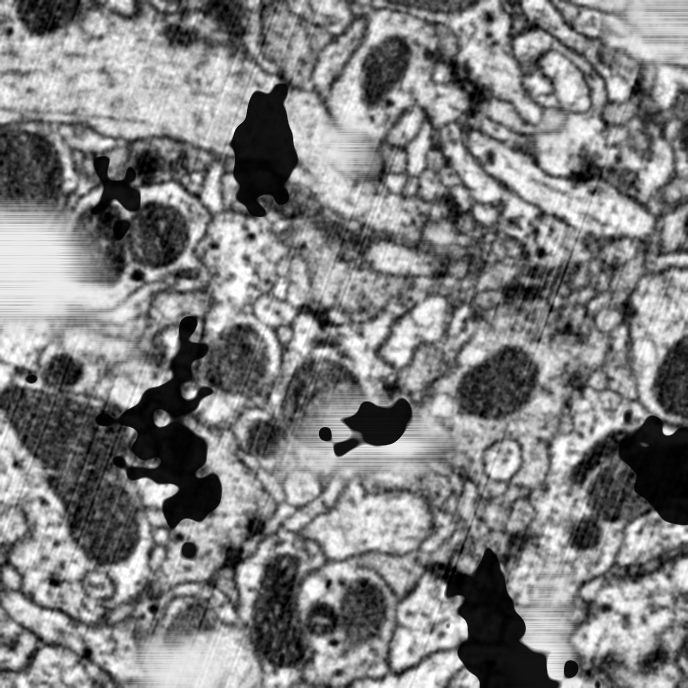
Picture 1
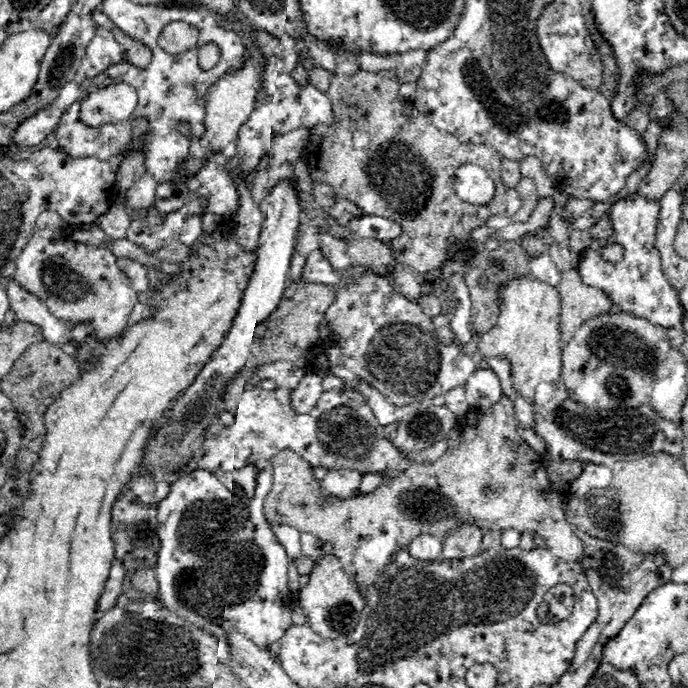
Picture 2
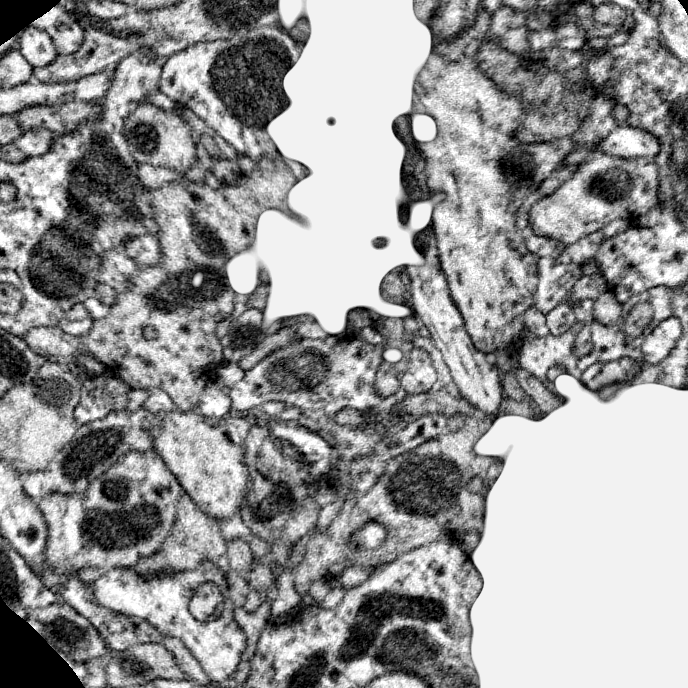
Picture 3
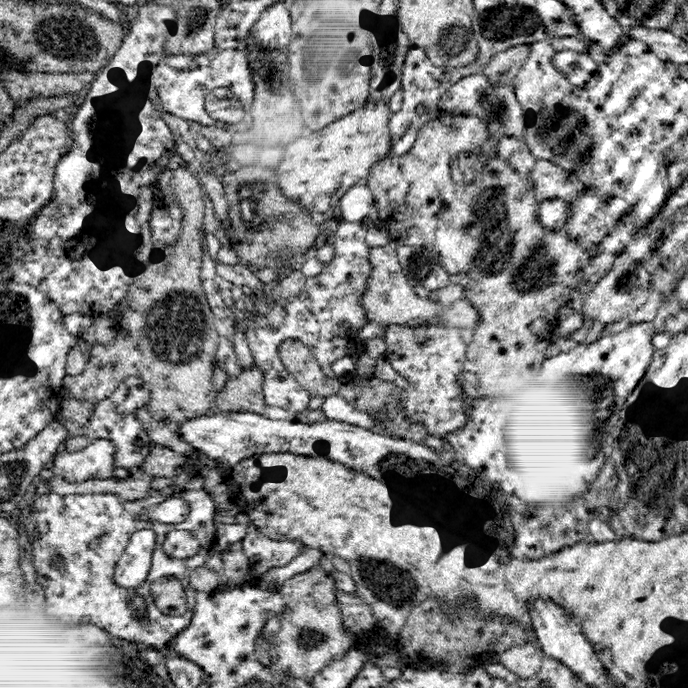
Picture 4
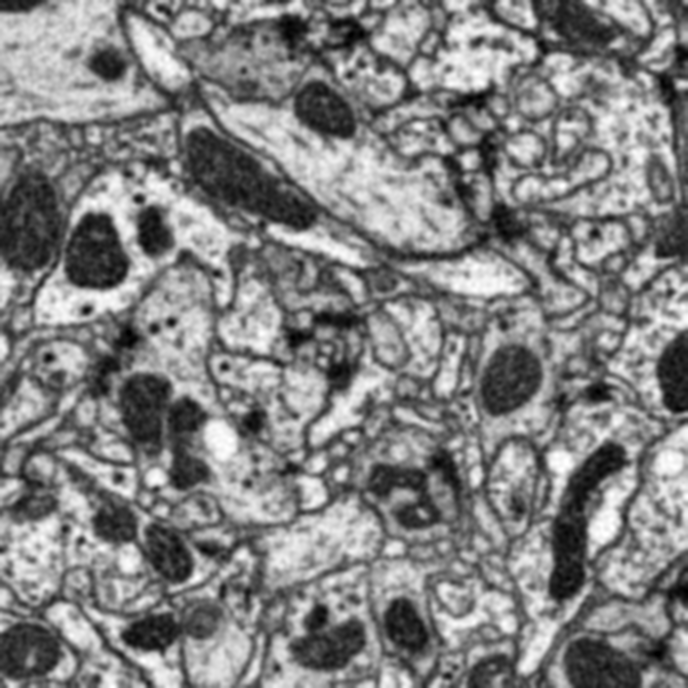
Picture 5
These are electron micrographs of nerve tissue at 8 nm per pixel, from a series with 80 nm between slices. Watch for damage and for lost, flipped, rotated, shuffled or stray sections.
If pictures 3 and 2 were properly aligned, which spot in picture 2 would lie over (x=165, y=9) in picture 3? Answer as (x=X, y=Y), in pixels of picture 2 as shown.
(x=236, y=681)

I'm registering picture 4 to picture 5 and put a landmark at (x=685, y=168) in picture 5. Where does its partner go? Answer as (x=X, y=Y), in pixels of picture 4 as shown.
(x=15, y=542)

